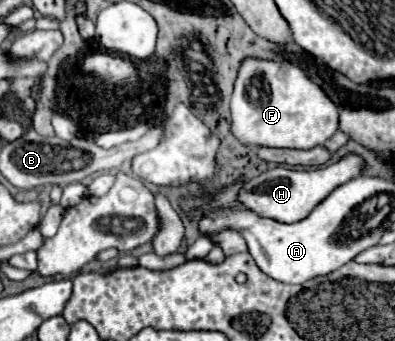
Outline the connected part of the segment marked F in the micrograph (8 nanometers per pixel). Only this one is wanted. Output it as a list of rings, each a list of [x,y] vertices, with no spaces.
[[[242,59],[230,99],[232,133],[244,145],[310,149],[322,145],[338,129],[338,107],[290,61]]]

